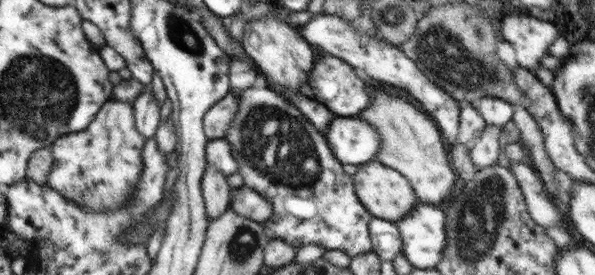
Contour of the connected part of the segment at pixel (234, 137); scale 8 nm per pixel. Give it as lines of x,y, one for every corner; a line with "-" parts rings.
257,85
236,91
239,105
235,119
231,121
224,139
230,145
237,161
243,186
261,194
273,208
271,217
263,222
265,235
270,239
282,239
298,250
304,245
316,243
326,250
341,249
353,258
372,251
368,225
372,215
365,210
355,194
352,176
343,170
342,163
331,151
327,139
283,96
277,95
266,85

